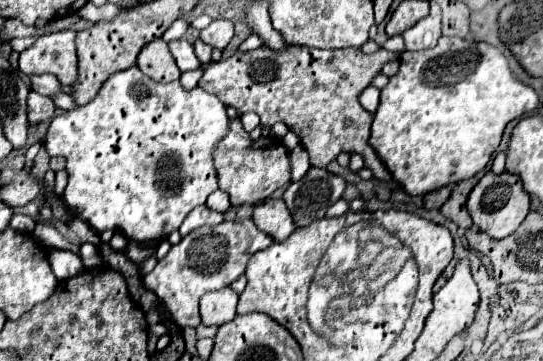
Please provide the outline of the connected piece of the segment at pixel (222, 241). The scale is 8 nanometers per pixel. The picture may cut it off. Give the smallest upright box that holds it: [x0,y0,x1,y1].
[143,218,273,326]

